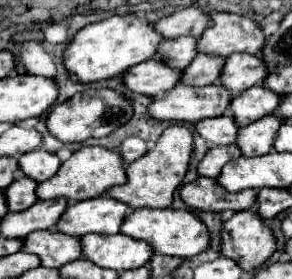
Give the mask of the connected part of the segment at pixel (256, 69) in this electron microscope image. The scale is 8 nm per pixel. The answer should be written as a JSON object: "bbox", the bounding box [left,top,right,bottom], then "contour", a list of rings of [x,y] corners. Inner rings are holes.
{"bbox":[221,55,265,95],"contour":[[[229,55],[221,69],[221,85],[229,89],[231,95],[239,95],[245,89],[259,85],[265,79],[265,63],[255,55]]]}

